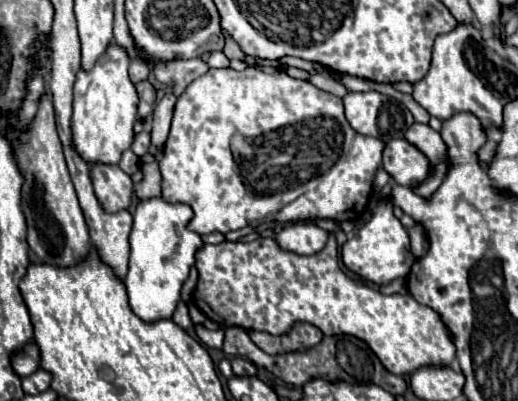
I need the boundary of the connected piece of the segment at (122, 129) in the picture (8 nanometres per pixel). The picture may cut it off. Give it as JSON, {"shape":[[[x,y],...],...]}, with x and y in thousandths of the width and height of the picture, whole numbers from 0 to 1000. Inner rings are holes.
{"shape":[[[212,107],[205,132],[185,152],[174,182],[158,177],[147,192],[143,212],[143,282],[135,297],[139,317],[139,362],[143,377],[166,406],[205,406],[224,411],[243,372],[251,372],[259,347],[259,302],[266,237],[247,192],[251,147],[236,117]]]}

